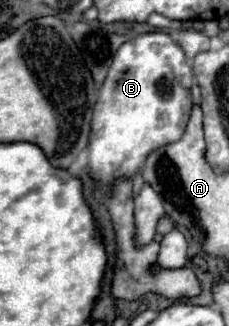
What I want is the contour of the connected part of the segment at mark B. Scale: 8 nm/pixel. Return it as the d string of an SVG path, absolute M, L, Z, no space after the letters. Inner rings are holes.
M161 31L137 35L119 47L93 109L89 173L97 181L111 183L117 177L133 177L153 149L183 135L193 105L193 71L185 61L183 49Z

